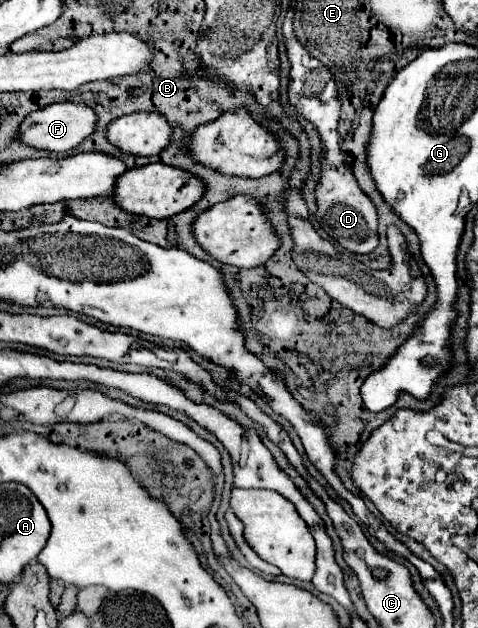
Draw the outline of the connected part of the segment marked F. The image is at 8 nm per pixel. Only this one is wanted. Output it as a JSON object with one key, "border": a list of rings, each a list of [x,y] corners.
{"border":[[[53,103],[45,109],[39,109],[31,115],[25,117],[21,123],[21,141],[35,147],[35,149],[45,149],[45,151],[55,151],[55,153],[65,153],[73,147],[77,147],[87,135],[91,135],[97,127],[97,113],[83,103]]]}

